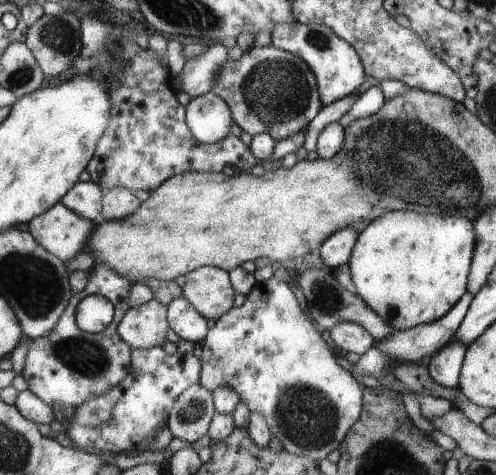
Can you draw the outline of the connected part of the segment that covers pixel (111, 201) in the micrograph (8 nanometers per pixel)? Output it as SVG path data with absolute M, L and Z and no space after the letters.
M114 187L105 190L103 196L102 218L104 220L122 220L136 212L142 201L136 197L133 190L122 187Z

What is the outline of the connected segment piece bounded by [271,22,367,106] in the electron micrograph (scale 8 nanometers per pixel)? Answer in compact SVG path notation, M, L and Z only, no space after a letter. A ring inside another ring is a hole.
M318 23L279 24L271 32L271 44L284 51L295 53L307 62L318 81L320 100L323 106L335 103L352 92L364 82L367 72L363 67L362 58L355 51L355 47L348 44L343 37L336 36L327 25Z

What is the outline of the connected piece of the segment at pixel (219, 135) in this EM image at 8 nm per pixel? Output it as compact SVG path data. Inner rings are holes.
M212 91L191 99L185 108L188 110L187 122L196 140L203 141L204 144L216 144L231 134L230 128L234 122L230 108L222 97L218 98Z

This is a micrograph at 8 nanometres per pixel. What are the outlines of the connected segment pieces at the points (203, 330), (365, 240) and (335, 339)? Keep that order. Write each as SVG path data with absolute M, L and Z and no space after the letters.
M182 295L176 296L167 305L167 318L172 330L182 340L190 340L197 347L199 342L204 340L204 336L208 334L206 318L187 300L187 297Z
M386 212L379 216L357 234L356 244L347 262L357 295L395 331L442 319L467 294L471 264L474 262L475 247L478 246L474 228L472 220L458 216L442 218L416 212Z
M342 320L342 322L334 324L334 328L330 328L327 334L333 346L343 355L348 352L356 352L358 356L362 356L374 344L373 336L356 322Z

